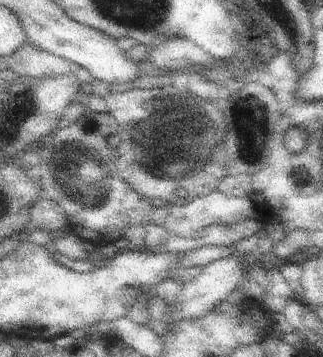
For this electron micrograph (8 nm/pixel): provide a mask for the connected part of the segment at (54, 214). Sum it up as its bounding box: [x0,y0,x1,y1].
[30,197,69,233]

